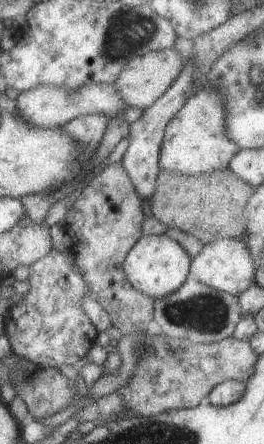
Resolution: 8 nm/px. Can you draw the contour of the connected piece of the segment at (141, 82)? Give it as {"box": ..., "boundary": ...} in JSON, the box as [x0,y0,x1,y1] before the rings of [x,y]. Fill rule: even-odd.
{"box":[115,47,184,111],"boundary":[[[176,47],[160,51],[151,51],[142,57],[133,58],[129,61],[121,73],[120,79],[115,83],[121,97],[133,108],[142,108],[144,111],[152,107],[180,78],[184,71],[184,56],[177,51]]]}

